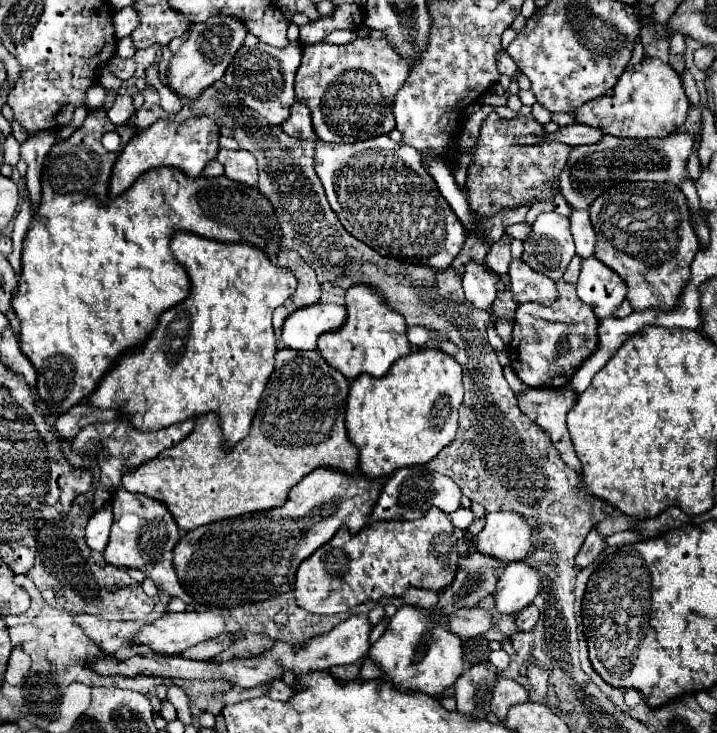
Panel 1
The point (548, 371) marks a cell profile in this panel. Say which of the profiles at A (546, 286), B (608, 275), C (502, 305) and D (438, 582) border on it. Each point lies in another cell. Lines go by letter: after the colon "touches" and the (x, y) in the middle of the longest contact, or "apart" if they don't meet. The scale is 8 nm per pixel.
A: touches (543, 304)
B: touches (585, 303)
C: touches (515, 311)
D: apart

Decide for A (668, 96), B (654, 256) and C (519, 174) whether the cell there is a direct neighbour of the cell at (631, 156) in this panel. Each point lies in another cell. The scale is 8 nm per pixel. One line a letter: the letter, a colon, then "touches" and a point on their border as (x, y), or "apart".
A: touches (640, 137)
B: touches (647, 180)
C: touches (565, 163)

